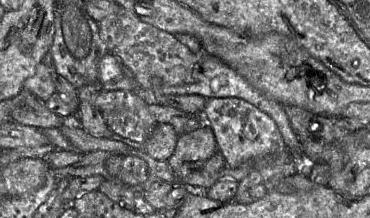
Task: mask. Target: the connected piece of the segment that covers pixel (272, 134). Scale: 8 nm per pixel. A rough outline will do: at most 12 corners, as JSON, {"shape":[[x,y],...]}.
{"shape":[[237,97],[202,114],[226,165],[256,161],[269,192],[303,169],[275,121]]}

